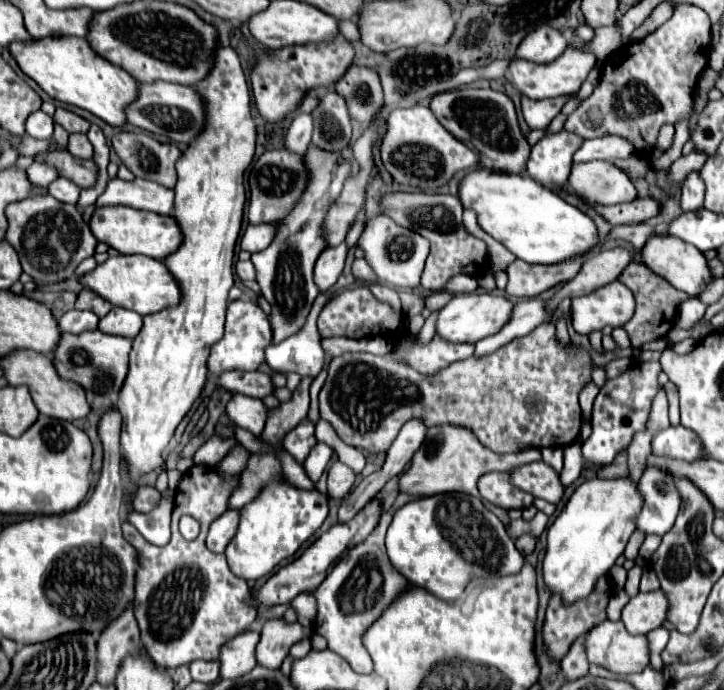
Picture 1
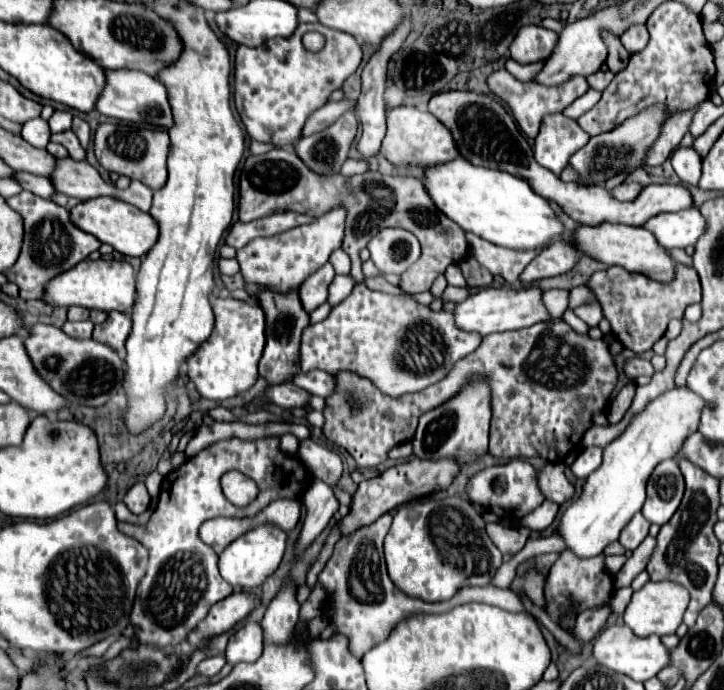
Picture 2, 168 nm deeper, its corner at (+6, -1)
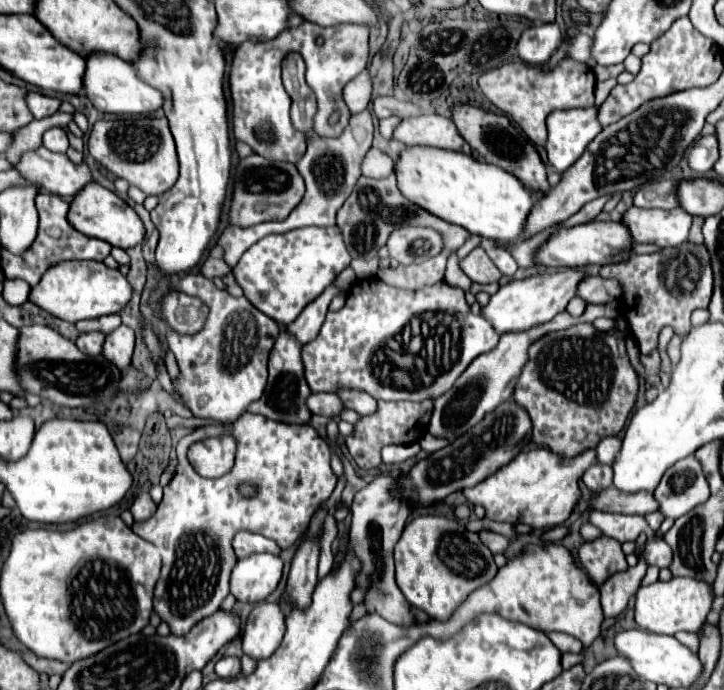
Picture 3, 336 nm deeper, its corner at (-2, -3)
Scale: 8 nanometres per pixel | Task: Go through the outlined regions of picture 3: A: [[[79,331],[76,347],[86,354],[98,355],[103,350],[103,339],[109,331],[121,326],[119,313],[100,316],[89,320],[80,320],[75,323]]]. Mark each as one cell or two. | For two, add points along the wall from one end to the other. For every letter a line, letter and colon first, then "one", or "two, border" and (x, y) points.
A: two, border (79, 333), (81, 331), (99, 330), (104, 335)

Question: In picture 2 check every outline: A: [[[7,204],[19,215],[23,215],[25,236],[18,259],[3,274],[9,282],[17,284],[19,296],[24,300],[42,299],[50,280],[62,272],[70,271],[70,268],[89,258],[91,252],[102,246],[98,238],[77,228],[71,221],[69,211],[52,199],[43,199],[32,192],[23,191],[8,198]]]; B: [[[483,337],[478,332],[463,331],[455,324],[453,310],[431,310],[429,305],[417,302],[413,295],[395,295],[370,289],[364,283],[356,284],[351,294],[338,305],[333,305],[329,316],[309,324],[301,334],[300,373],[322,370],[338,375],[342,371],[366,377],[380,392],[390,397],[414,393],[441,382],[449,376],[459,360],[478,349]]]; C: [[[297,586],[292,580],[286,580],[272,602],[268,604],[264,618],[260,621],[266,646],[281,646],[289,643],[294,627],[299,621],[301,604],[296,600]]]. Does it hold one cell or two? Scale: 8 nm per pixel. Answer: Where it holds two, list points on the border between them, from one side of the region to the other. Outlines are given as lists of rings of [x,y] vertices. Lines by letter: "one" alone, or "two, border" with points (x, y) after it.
A: one
B: one
C: one

